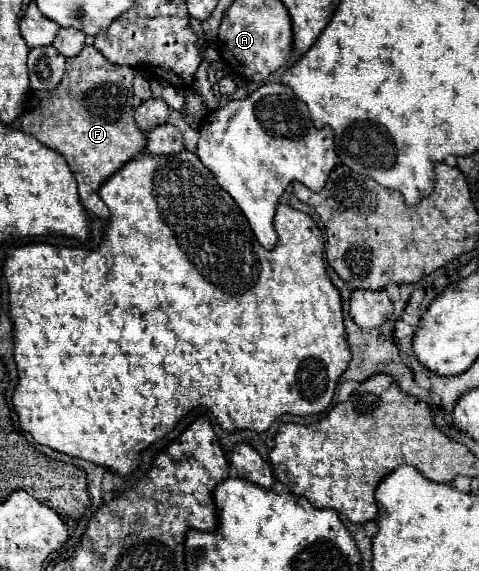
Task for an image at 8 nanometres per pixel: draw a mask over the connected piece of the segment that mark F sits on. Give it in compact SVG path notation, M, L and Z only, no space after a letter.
M83 46L81 54L77 58L67 58L65 76L59 82L57 88L47 92L33 92L27 110L19 118L19 126L25 134L35 136L41 144L49 146L51 150L57 150L65 162L69 164L77 186L79 186L79 198L81 204L93 212L95 216L109 220L109 210L99 198L99 186L115 172L119 170L127 160L131 160L135 154L145 150L145 132L135 124L133 120L133 76L135 68L129 66L117 66L103 58L101 52L97 52L93 46Z

